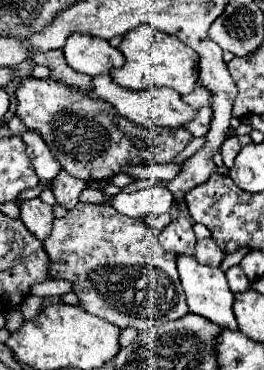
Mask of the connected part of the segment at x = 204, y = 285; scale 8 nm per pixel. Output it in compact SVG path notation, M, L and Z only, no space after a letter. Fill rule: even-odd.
M178 254L176 256L176 264L178 264L178 274L180 274L180 282L182 288L186 292L186 302L188 302L188 310L192 314L200 314L204 318L208 318L210 322L218 324L218 326L226 326L230 330L238 330L234 312L232 312L232 302L234 302L234 294L226 282L226 276L220 268L212 268L212 266L204 266L200 262L196 262L194 256L184 256Z

